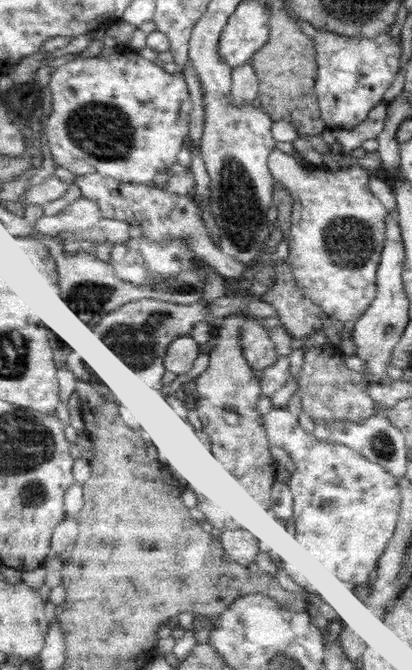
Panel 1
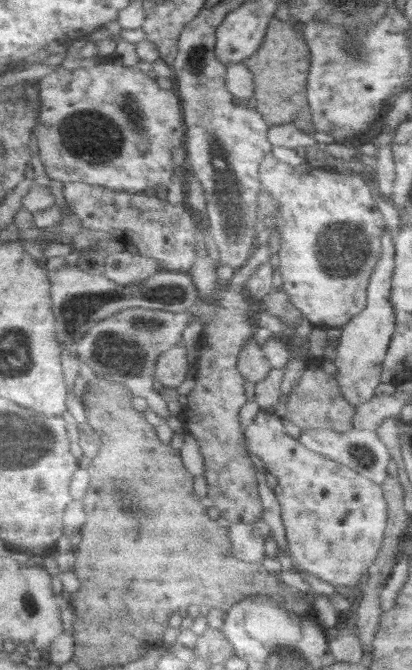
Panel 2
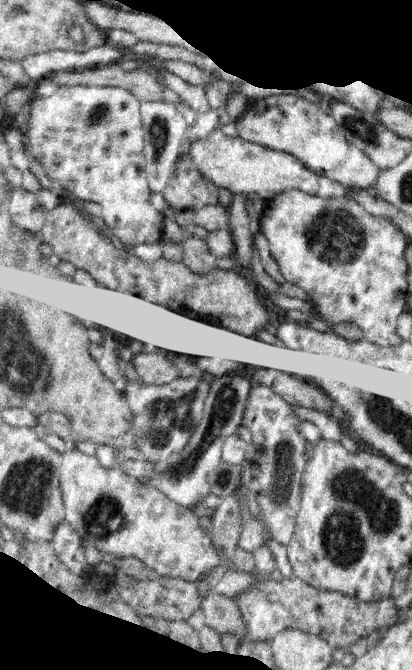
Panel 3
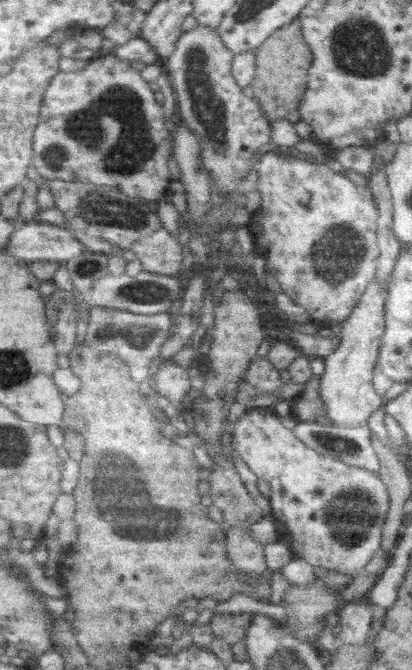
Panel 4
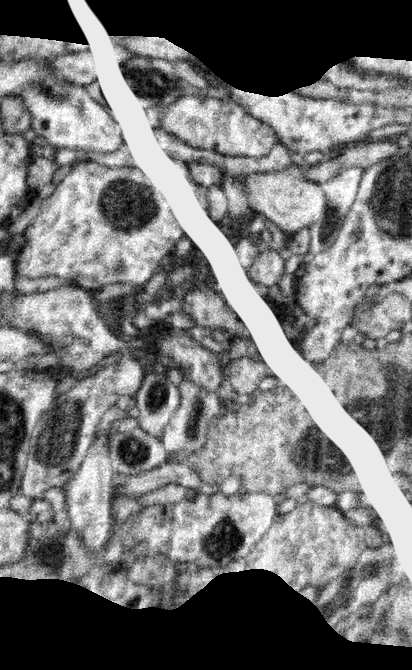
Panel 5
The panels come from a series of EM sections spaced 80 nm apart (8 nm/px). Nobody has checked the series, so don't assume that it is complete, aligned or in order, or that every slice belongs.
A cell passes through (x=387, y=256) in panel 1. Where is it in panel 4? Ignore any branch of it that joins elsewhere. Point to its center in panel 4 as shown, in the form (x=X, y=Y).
(x=349, y=390)

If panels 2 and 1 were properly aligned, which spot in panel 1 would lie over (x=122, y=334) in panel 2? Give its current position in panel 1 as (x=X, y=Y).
(x=130, y=325)

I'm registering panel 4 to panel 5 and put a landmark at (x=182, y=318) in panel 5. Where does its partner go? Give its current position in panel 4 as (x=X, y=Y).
(x=224, y=314)

